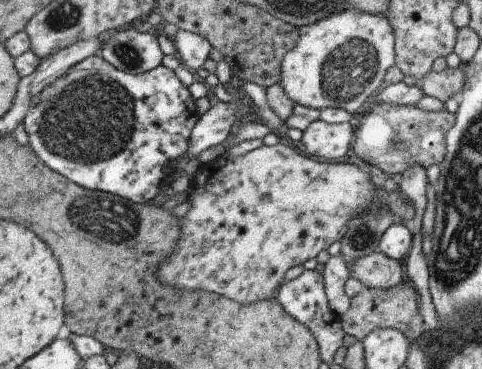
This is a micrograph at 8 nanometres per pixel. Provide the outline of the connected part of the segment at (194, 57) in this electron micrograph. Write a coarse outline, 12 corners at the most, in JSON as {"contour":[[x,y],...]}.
{"contour":[[180,30],[175,55],[191,72],[201,69],[215,48],[206,37]]}

